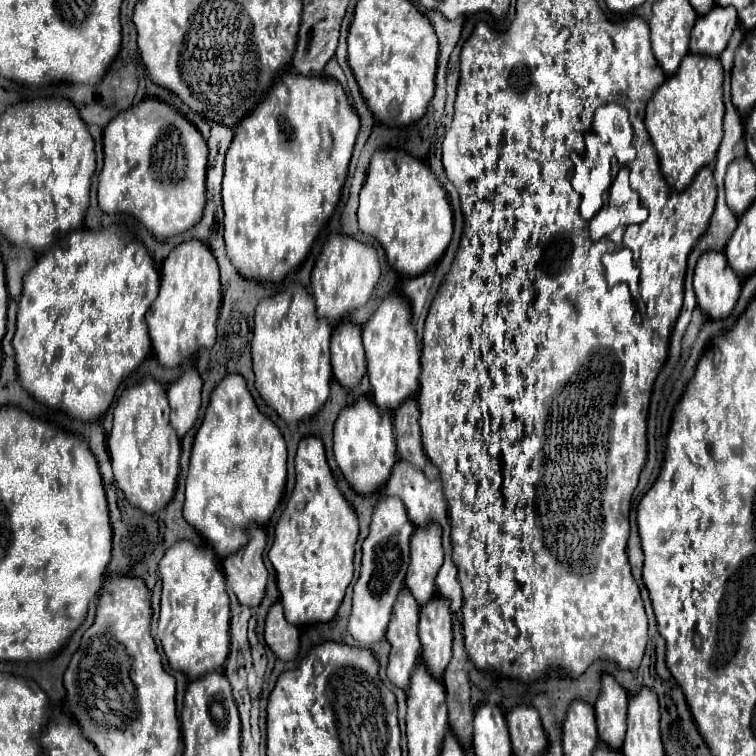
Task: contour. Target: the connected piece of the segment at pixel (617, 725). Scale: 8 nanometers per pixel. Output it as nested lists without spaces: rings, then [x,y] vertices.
[[[602,673],[600,695],[594,711],[600,741],[612,745],[612,749],[620,749],[626,735],[626,703],[628,693],[624,691],[624,687],[620,687],[620,683],[612,675]]]

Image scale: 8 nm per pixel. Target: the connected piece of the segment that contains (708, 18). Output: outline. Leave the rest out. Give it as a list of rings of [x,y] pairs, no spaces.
[[[714,7],[708,15],[702,15],[692,29],[690,51],[700,55],[720,55],[728,45],[738,15],[734,7]]]

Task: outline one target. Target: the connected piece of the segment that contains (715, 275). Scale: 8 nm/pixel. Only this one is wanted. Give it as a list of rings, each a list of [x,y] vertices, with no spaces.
[[[708,251],[696,263],[694,293],[698,307],[710,319],[724,319],[738,301],[742,279],[728,267],[722,251]]]

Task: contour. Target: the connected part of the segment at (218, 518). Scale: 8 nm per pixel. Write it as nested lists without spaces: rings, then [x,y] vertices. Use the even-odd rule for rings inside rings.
[[[230,373],[226,375],[212,391],[210,403],[204,415],[204,421],[196,433],[188,475],[186,475],[186,503],[184,503],[184,519],[202,533],[208,543],[216,549],[218,557],[226,557],[244,545],[242,529],[248,523],[264,525],[280,503],[282,491],[286,485],[286,443],[278,427],[264,415],[254,403],[246,381],[242,375]],[[226,523],[232,523],[232,533],[228,533]]]

